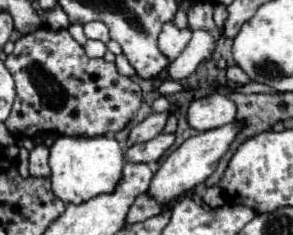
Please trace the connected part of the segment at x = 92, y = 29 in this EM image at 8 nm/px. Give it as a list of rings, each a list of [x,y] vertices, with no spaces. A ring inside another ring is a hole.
[[[100,21],[86,23],[86,25],[84,25],[84,35],[86,35],[88,39],[98,39],[98,41],[102,41],[102,43],[108,43],[108,41],[110,41],[106,25],[100,23]]]

